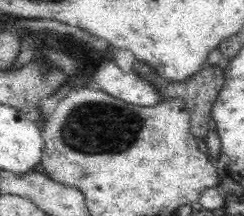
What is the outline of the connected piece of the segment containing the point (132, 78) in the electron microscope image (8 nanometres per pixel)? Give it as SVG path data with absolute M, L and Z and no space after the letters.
M113 61L101 63L92 75L92 86L126 103L149 107L162 101L147 81L132 71L123 72Z

